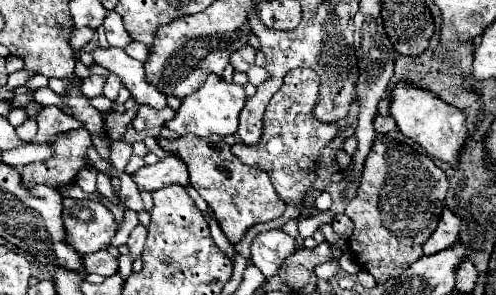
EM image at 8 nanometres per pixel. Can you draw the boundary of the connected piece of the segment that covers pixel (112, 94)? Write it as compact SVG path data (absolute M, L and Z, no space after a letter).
M109 74L109 76L107 76L107 82L105 82L105 88L103 88L103 94L105 94L111 102L115 102L115 100L117 100L117 92L119 92L121 86L123 86L123 82L121 82L115 74Z

